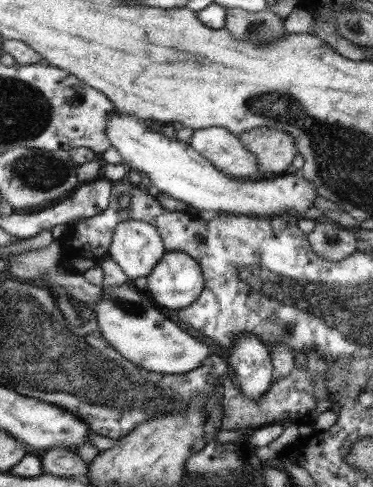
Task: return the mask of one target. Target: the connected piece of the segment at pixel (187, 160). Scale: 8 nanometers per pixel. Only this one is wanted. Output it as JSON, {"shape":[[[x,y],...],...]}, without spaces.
{"shape":[[[114,112],[108,116],[106,126],[108,140],[128,170],[134,168],[138,172],[144,172],[158,194],[168,194],[170,198],[184,202],[196,212],[216,210],[218,214],[242,214],[250,218],[270,218],[278,214],[294,216],[312,208],[314,198],[320,194],[314,182],[310,182],[308,178],[300,178],[296,172],[260,180],[234,180],[226,174],[220,174],[220,170],[216,170],[214,164],[200,156],[200,152],[196,152],[192,146],[152,132],[134,114]]]}

